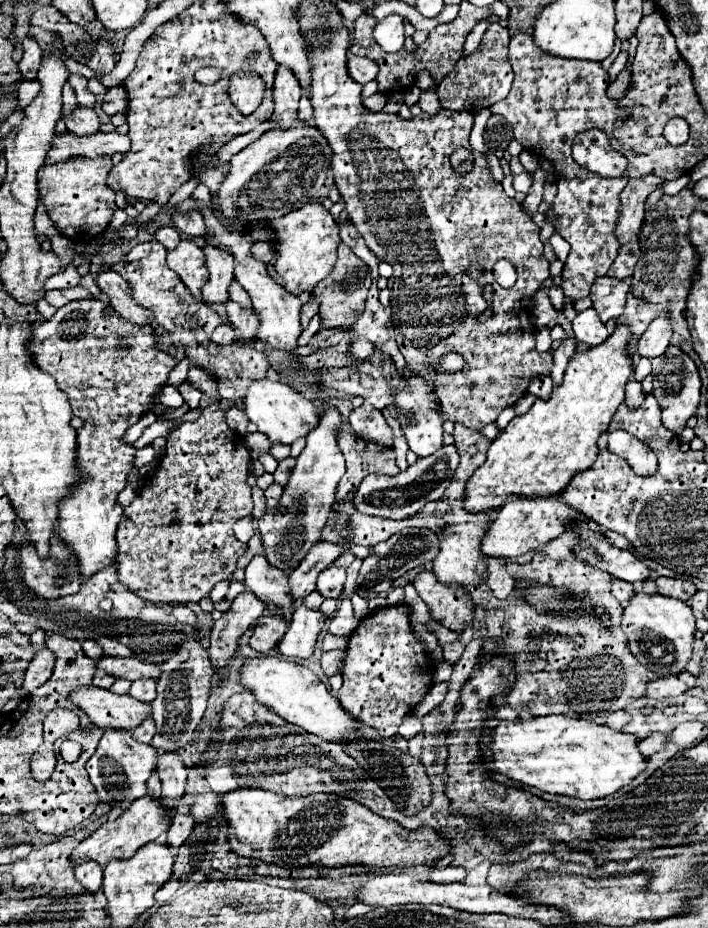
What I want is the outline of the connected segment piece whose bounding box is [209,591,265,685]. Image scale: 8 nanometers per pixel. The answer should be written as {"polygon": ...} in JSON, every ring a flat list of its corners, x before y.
{"polygon":[[245,591,233,601,231,609,219,621,215,621,209,635,209,643,211,643,209,659,217,675,215,685,221,685,221,681,229,677,227,667,229,667,229,661,239,655,237,651,239,639,249,627,255,625,255,621,263,615,263,611,265,609,261,609,261,601,257,601,253,593]]}

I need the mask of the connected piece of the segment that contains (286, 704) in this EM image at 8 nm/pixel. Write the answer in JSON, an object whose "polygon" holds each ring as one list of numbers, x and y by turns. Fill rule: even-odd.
{"polygon":[[261,655,245,661,241,669,241,683,253,691,259,703,273,709,287,723,299,725,307,733,313,733,325,741,333,743,357,741,353,733,359,729,359,723,355,723,355,719,341,707,339,699,331,695,327,685,307,667,283,661,279,657]]}

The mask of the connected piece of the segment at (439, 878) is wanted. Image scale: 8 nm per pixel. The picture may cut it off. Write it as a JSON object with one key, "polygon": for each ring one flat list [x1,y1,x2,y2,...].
{"polygon":[[445,867,445,869,431,869,429,879,435,883,463,883,467,871,463,867]]}

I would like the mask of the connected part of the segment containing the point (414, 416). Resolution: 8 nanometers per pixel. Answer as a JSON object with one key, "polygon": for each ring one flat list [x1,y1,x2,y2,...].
{"polygon":[[415,375,411,377,405,377,405,389,397,389,395,391,395,397,397,397,397,421,401,423,401,429,407,437,407,443,409,443,409,449,419,457,429,457,433,455,439,447,441,447,441,437,443,437,443,415,437,411,437,399,435,399,435,393,431,391,431,387,423,381,423,383,415,383]]}

